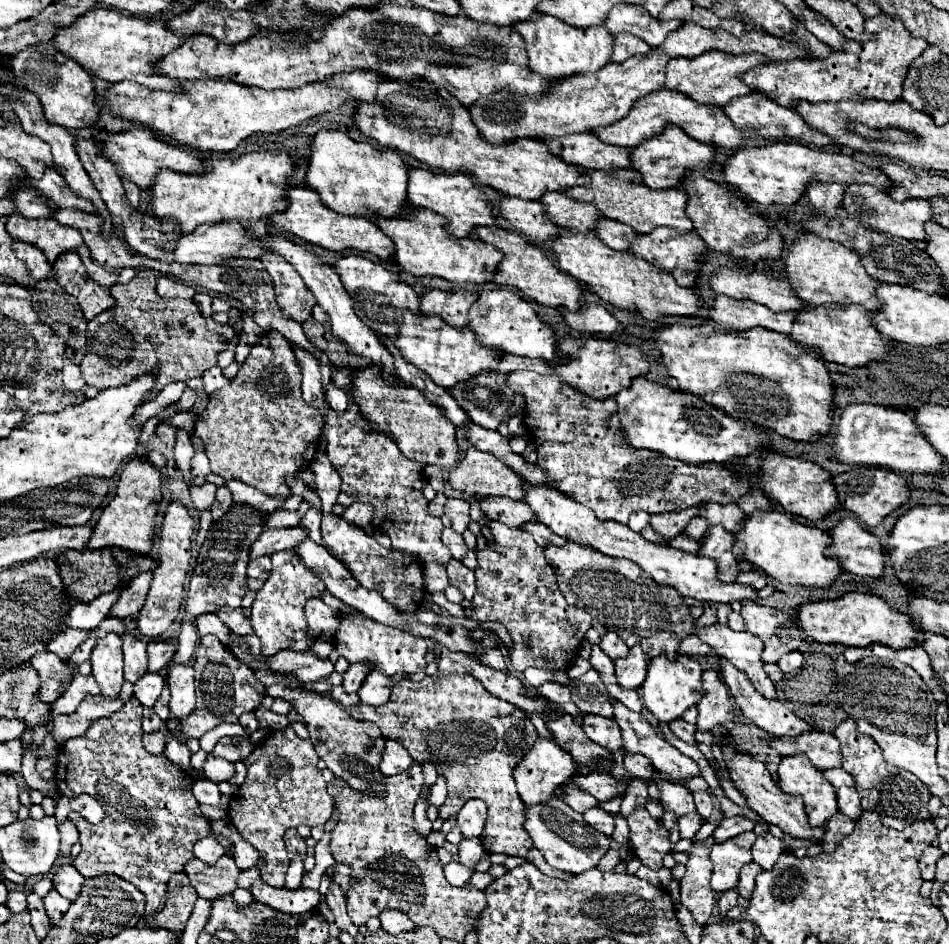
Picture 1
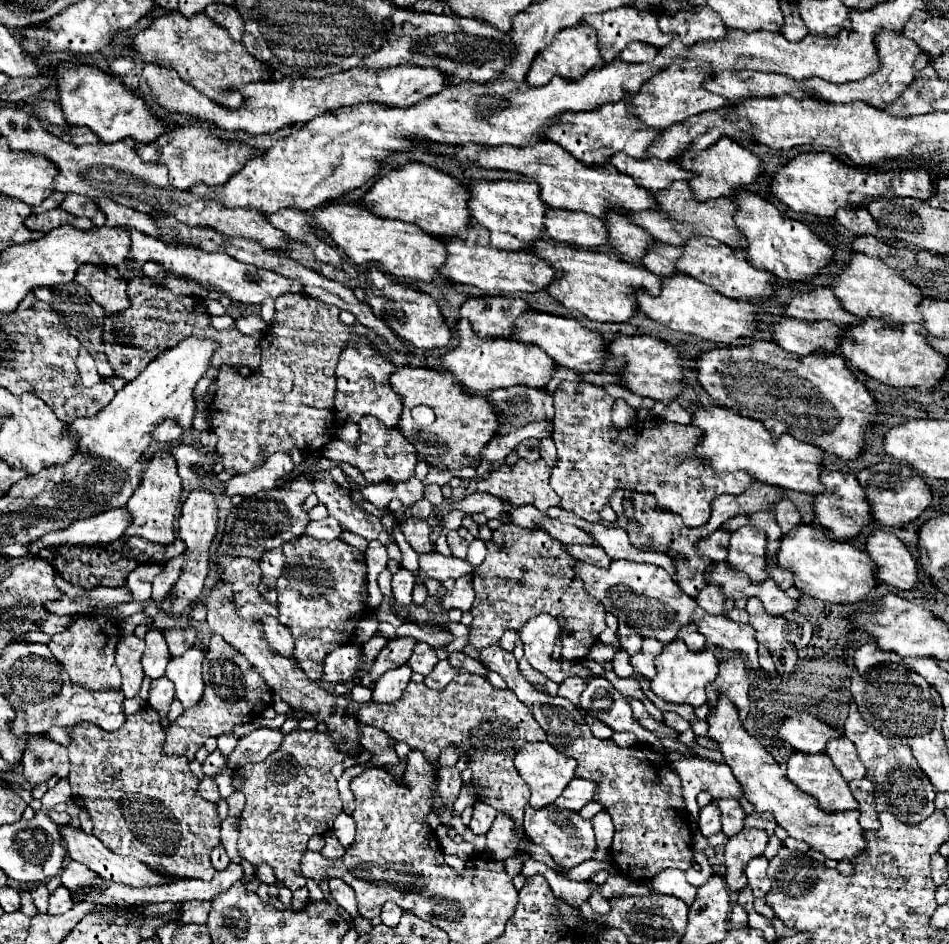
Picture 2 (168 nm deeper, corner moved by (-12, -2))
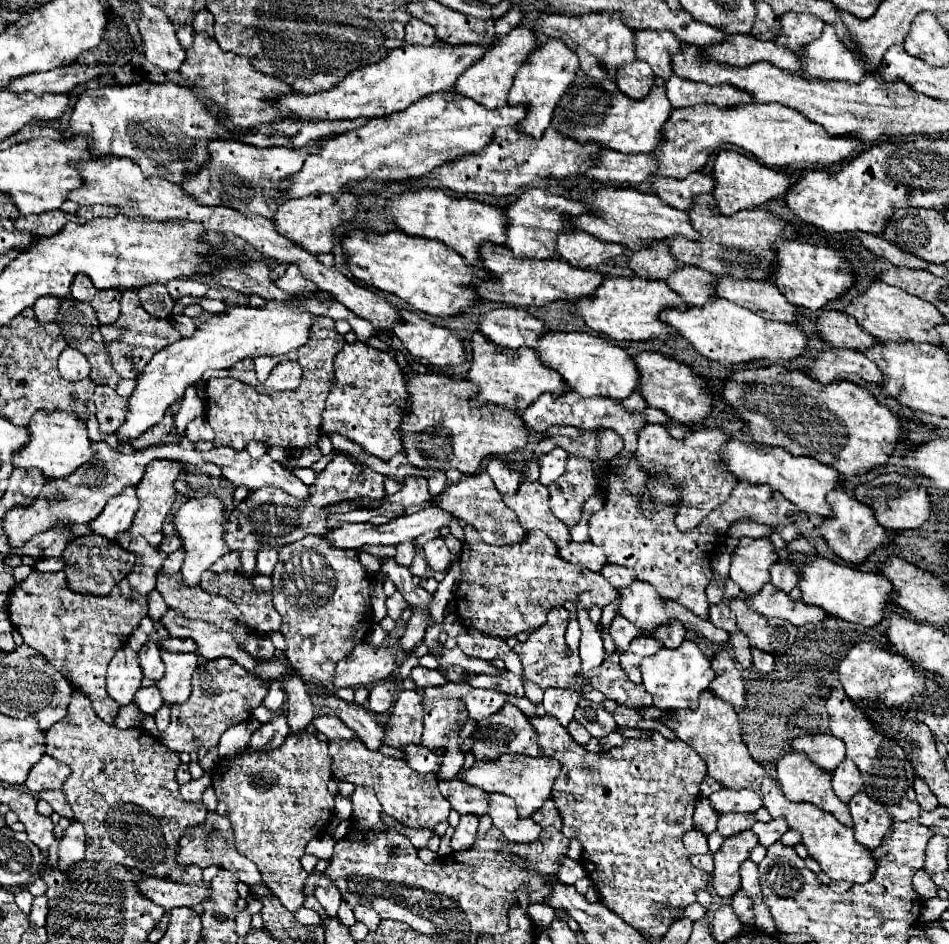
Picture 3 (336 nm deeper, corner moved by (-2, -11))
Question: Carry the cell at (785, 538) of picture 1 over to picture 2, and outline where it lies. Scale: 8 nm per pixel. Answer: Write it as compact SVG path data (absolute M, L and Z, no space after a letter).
M796 525L790 533L782 535L778 567L792 571L794 587L800 589L802 595L830 603L858 603L874 585L878 585L874 579L876 565L866 551L860 551L850 543L828 539L814 525Z

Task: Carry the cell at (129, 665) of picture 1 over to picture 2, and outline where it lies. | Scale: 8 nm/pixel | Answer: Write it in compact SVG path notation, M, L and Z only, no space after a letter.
M150 629L144 637L146 651L142 655L142 669L144 675L150 679L158 679L164 675L164 669L170 661L170 653L164 641L164 635L158 629Z

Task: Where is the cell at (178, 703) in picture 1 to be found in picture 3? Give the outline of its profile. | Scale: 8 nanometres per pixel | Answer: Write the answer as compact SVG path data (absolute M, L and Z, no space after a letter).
M162 652L162 660L166 664L166 672L162 680L158 680L158 690L162 692L164 702L166 704L186 702L186 698L190 696L190 676L194 674L194 668L198 666L196 654Z

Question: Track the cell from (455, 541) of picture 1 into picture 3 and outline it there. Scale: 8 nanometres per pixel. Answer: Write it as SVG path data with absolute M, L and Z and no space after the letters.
M442 536L432 538L432 540L428 540L424 544L424 558L426 558L430 570L444 572L448 568L448 564L450 564L450 550L446 548Z

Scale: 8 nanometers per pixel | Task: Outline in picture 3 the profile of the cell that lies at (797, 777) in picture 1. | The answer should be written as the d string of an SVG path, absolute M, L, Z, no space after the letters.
M790 752L784 758L780 758L776 768L778 768L778 784L780 784L782 792L786 794L786 798L790 798L792 802L816 804L820 810L826 810L826 812L834 814L840 824L852 826L848 806L834 796L834 790L832 790L832 784L830 784L832 782L832 774L830 772L818 768L808 756L800 756L798 752Z

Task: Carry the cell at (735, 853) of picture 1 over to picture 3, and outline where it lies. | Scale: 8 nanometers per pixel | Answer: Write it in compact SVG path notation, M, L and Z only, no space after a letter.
M752 830L738 832L734 836L724 838L724 844L714 854L714 874L712 886L718 896L732 898L740 890L740 864L750 856L752 848L758 844L758 838Z

